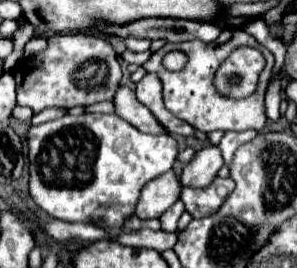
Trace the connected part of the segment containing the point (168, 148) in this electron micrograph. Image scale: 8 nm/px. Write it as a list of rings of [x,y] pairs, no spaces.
[[[68,114],[28,130],[30,196],[52,218],[122,228],[136,210],[142,186],[168,172],[176,156],[178,142],[170,134],[144,134],[116,114]]]

